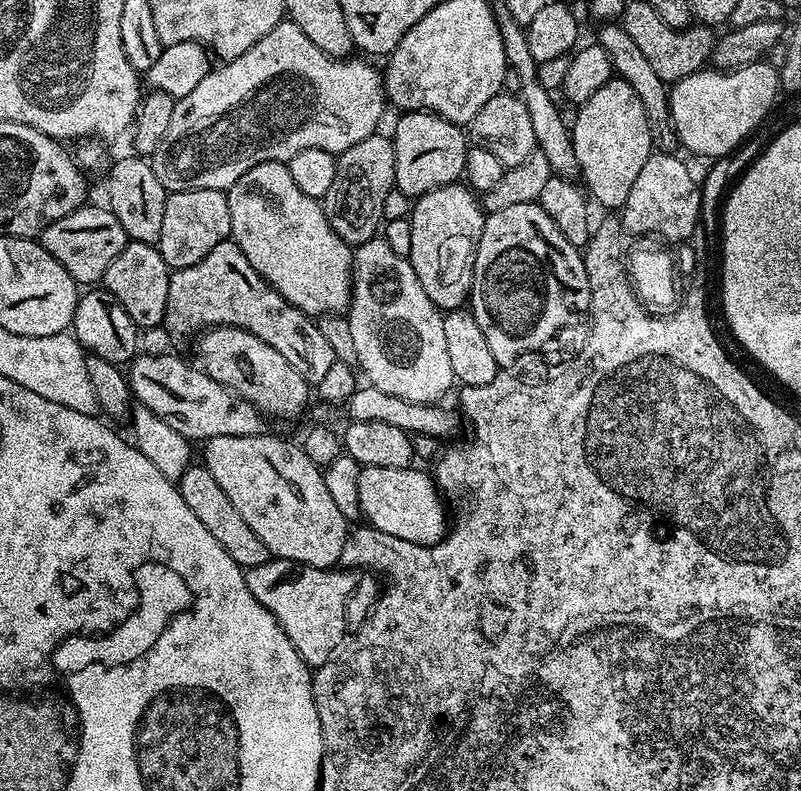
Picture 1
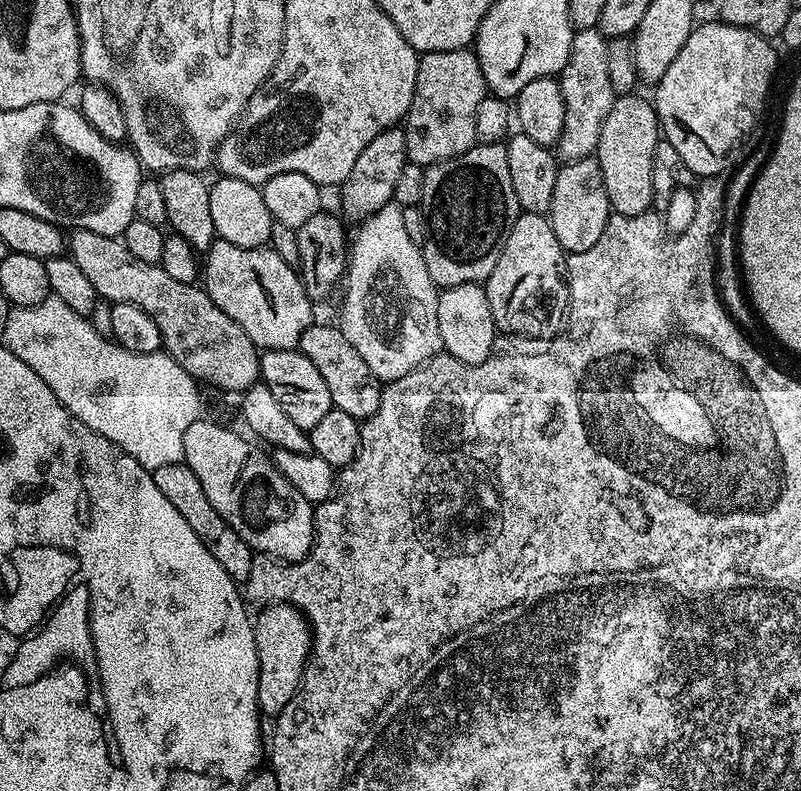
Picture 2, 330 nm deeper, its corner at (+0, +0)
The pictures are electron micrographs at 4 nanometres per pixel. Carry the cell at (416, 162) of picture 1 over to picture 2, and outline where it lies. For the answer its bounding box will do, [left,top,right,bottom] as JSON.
[402,48,488,166]

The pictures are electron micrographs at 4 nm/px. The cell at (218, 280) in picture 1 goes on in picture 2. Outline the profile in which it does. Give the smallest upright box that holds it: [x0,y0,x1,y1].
[202,238,314,350]

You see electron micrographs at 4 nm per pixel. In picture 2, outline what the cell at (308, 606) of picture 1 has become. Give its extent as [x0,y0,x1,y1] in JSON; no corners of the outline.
[255,604,312,718]

